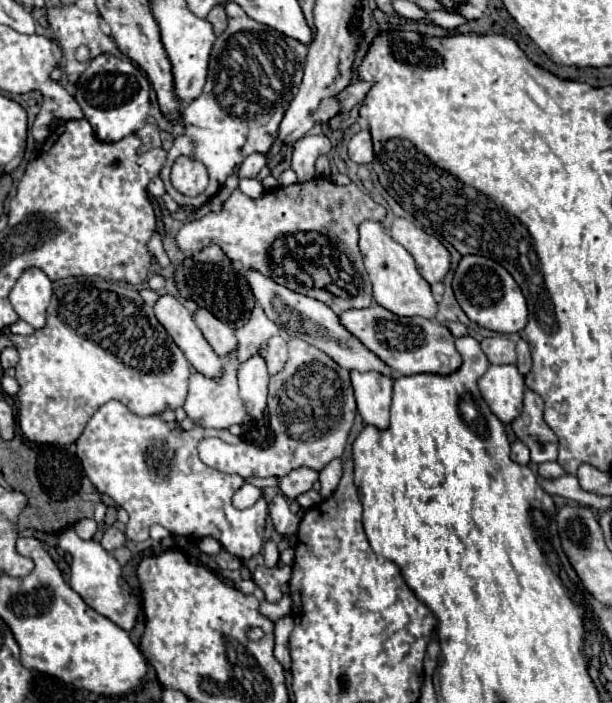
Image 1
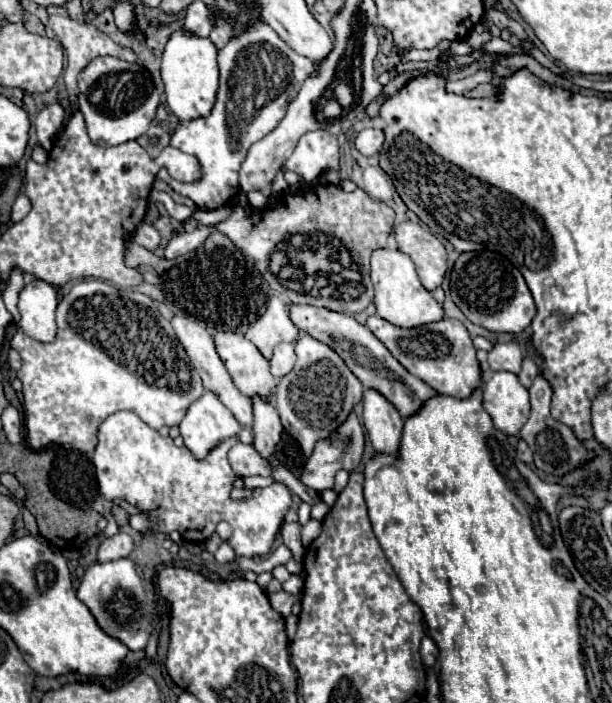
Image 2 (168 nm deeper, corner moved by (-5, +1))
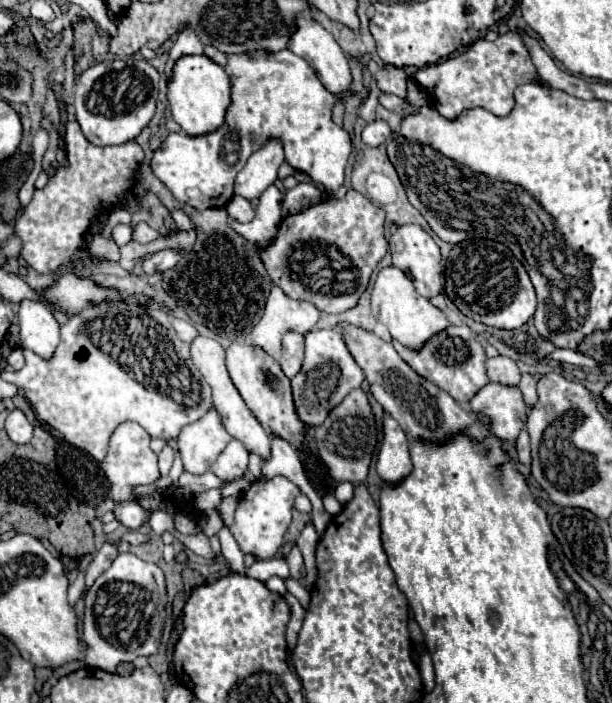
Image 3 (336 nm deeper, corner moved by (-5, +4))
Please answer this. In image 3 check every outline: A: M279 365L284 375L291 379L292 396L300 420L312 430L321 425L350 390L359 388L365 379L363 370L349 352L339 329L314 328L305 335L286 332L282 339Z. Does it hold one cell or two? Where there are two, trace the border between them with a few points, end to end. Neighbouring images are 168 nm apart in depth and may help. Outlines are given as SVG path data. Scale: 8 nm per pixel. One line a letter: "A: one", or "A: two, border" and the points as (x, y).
A: two, border (305, 335), (303, 361), (292, 379)

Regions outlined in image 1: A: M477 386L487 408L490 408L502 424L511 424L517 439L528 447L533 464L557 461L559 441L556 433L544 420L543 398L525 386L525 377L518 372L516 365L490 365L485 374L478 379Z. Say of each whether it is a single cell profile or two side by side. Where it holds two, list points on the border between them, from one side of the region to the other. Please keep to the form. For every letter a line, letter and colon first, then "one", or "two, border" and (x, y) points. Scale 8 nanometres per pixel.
A: two, border (526, 387), (522, 394), (521, 414), (510, 423)

